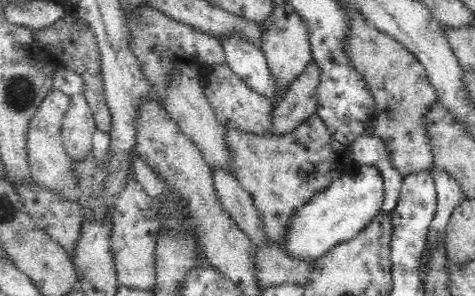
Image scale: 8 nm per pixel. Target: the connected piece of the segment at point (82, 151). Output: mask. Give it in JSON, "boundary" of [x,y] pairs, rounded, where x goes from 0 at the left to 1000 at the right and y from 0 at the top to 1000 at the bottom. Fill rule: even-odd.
{"boundary":[[[175,314],[149,324],[152,378],[131,419],[131,470],[139,517],[156,547],[171,547],[194,514],[194,466],[206,443],[196,375]]]}

